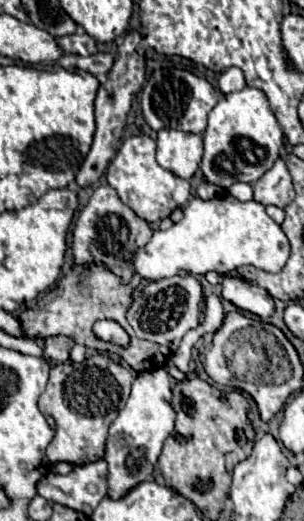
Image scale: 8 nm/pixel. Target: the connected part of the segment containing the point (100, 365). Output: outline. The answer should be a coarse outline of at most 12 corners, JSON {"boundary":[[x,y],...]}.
{"boundary":[[106,354],[52,366],[52,464],[104,458],[132,374]]}

